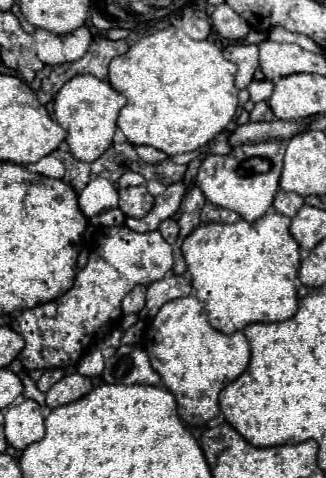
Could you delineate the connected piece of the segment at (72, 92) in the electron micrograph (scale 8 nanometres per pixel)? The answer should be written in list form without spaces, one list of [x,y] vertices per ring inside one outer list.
[[[79,74],[71,78],[55,96],[55,118],[67,130],[67,144],[71,154],[81,162],[97,160],[111,144],[117,130],[117,116],[127,104],[127,98],[117,92],[107,80],[99,80],[91,74]]]

